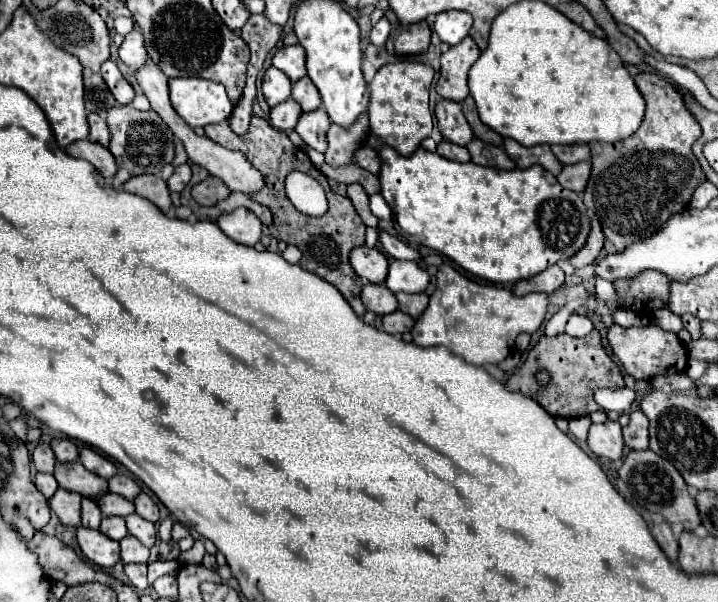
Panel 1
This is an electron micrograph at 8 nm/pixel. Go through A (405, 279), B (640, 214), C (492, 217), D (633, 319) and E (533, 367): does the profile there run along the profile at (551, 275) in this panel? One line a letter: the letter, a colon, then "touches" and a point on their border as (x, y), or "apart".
A: apart
B: apart
C: touches (535, 275)
D: apart
E: apart

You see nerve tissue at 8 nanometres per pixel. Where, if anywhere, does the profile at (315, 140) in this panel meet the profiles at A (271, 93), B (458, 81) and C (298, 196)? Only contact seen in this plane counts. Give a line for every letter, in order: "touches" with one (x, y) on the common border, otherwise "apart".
A: apart
B: apart
C: apart

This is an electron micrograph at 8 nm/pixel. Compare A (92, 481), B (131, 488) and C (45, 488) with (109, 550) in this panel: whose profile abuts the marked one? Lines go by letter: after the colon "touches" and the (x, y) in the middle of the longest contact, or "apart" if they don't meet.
A: apart
B: apart
C: apart

